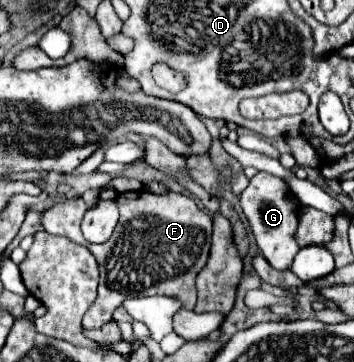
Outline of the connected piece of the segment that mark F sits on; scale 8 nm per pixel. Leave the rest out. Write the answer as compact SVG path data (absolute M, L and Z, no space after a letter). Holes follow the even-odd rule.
M147 190L123 192L117 196L117 206L121 212L117 228L103 244L91 244L81 234L79 224L88 210L81 198L63 206L51 206L43 212L41 222L45 230L67 236L69 240L89 248L99 264L99 294L89 312L83 316L83 328L101 328L101 324L111 320L113 310L121 306L123 300L135 296L171 296L179 300L183 308L193 310L197 302L195 278L203 270L211 248L211 216L199 210L193 198L177 192L159 196ZM147 282L153 284L147 288Z

